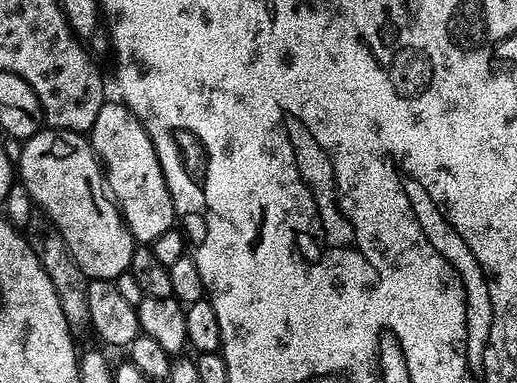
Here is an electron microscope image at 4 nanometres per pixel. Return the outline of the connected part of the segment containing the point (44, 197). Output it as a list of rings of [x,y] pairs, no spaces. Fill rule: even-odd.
[[[58,129],[39,130],[31,139],[22,144],[20,159],[17,162],[17,175],[31,195],[32,204],[42,209],[42,212],[61,233],[67,250],[75,258],[76,265],[86,273],[88,280],[114,281],[130,268],[131,255],[135,251],[136,244],[131,238],[131,232],[128,231],[118,206],[105,194],[105,175],[95,152],[89,146],[86,134]]]

